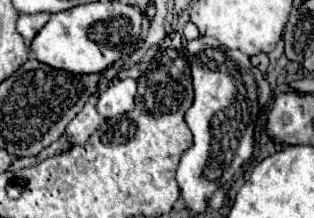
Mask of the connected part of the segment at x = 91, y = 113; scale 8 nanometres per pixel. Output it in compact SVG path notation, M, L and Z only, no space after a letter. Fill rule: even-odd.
M97 94L89 96L89 102L83 106L83 110L65 126L65 136L73 144L85 144L89 136L97 130L99 126L99 114L97 114Z

